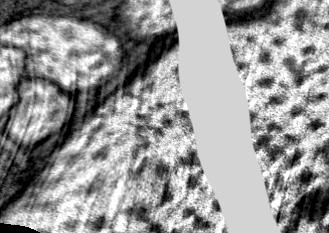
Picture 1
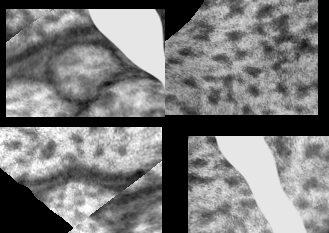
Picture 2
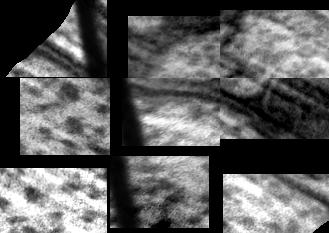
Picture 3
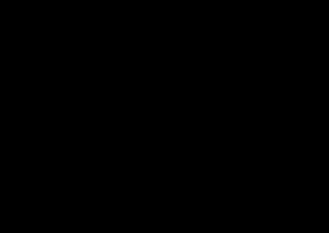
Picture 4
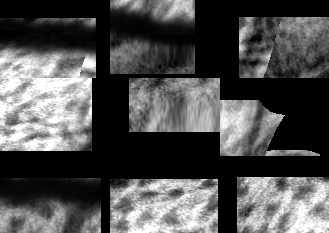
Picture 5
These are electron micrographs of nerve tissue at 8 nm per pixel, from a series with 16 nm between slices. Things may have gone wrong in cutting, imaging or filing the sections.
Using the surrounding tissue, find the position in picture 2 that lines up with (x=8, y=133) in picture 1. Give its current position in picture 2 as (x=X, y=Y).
(x=121, y=64)

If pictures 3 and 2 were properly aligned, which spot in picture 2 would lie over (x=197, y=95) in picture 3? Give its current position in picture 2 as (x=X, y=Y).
(x=20, y=55)

